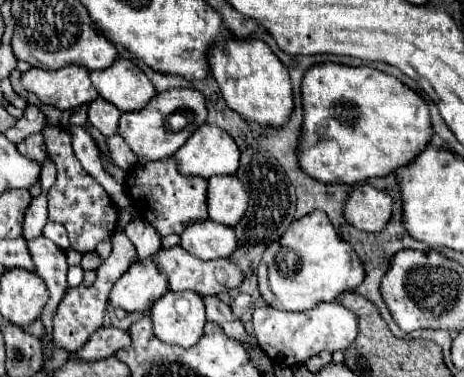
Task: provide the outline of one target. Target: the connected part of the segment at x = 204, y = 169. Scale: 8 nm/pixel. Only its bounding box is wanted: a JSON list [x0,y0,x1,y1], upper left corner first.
[173,124,239,176]

